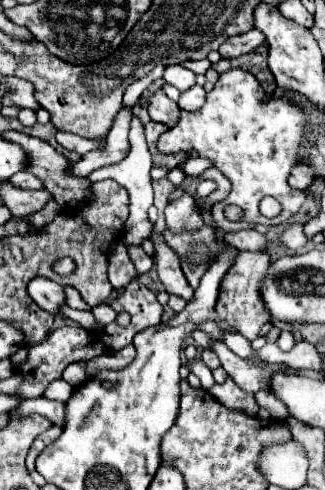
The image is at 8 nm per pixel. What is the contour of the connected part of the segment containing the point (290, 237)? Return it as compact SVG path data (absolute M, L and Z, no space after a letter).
M291 224L283 236L281 236L283 244L295 244L295 250L301 250L307 244L307 238L303 234L303 224Z

